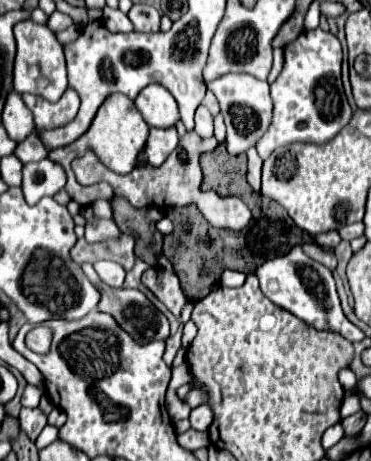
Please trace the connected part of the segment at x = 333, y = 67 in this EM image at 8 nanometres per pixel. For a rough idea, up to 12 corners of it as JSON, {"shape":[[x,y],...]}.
{"shape":[[330,31],[284,47],[272,125],[256,143],[326,143],[348,125]]}

